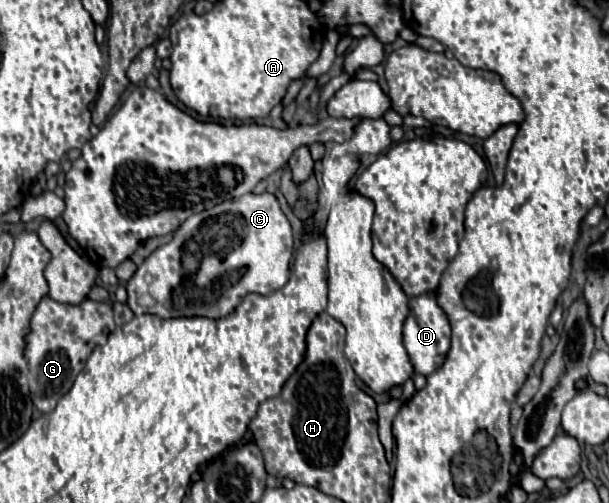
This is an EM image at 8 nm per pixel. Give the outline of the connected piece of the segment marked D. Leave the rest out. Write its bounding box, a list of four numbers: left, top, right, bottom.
[404,295,450,375]

